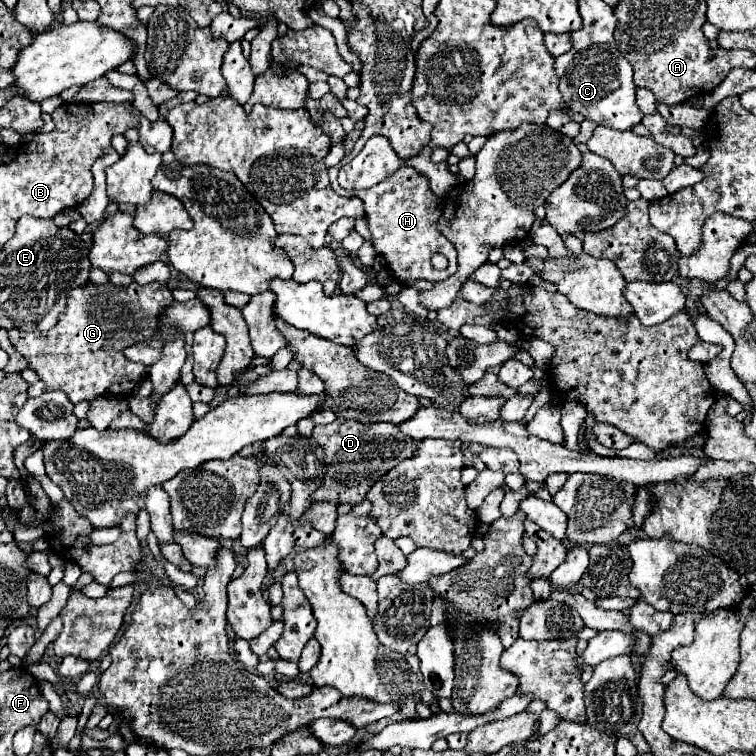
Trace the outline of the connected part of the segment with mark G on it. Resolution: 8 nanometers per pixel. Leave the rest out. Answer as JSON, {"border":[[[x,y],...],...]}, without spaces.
{"border":[[[87,282],[69,290],[67,308],[61,312],[57,324],[49,332],[21,332],[9,330],[9,342],[21,352],[29,368],[45,382],[45,390],[61,390],[77,404],[95,396],[127,398],[135,386],[149,376],[145,364],[135,364],[125,358],[123,350],[153,338],[161,312],[173,304],[171,290],[163,284],[113,286]]]}

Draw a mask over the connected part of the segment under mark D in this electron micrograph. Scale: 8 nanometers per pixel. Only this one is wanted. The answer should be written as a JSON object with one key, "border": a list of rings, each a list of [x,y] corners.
{"border":[[[337,418],[335,422],[331,424],[321,424],[321,426],[315,426],[313,430],[313,436],[311,440],[319,442],[325,450],[325,462],[329,462],[327,466],[327,476],[323,480],[323,484],[319,486],[319,490],[313,494],[313,500],[315,502],[323,502],[323,500],[329,500],[329,502],[339,502],[339,504],[345,504],[345,502],[351,502],[351,504],[361,504],[365,494],[369,492],[369,488],[383,476],[387,474],[389,470],[393,470],[401,460],[405,458],[411,458],[417,450],[417,440],[405,436],[395,424],[389,424],[389,422],[379,422],[379,424],[363,424],[359,420],[343,420],[343,418]]]}

